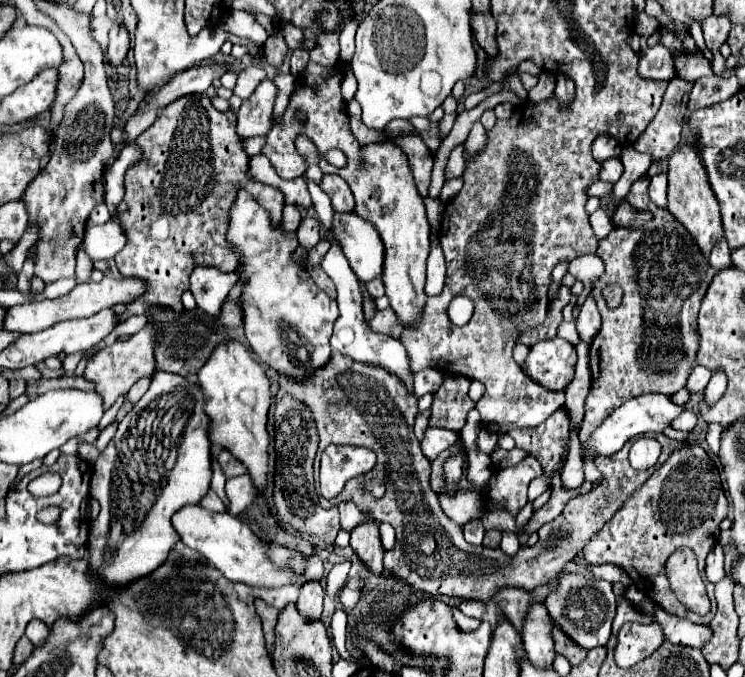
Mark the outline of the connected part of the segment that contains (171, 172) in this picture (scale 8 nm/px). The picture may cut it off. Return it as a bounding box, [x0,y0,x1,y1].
[117,95,285,323]

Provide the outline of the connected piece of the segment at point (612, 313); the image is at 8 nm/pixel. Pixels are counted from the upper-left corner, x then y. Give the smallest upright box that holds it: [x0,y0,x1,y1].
[579,177,717,445]

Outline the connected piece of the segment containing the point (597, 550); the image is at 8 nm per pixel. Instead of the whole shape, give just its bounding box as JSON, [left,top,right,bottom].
[583,445,729,624]

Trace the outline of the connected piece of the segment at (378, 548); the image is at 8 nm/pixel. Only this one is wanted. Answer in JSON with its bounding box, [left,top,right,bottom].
[351,513,383,573]

